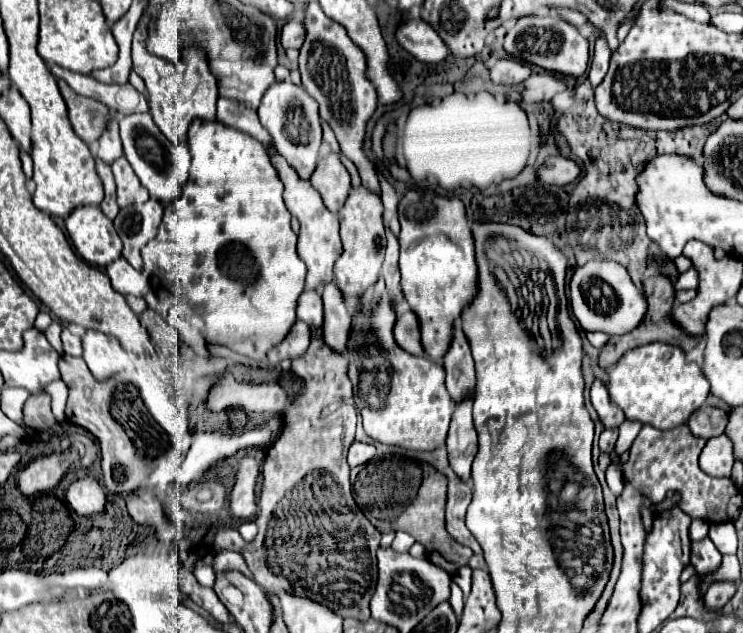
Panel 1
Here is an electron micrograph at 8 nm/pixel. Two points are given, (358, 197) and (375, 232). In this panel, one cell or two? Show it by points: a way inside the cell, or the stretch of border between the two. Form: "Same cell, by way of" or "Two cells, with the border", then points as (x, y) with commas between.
Same cell, by way of (366, 213)

